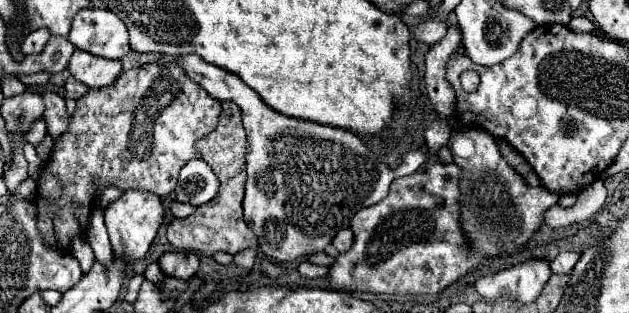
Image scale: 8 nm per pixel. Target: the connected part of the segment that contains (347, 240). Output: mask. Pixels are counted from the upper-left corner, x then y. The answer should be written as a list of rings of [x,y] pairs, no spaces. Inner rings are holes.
[[[351,228],[341,230],[341,232],[333,238],[333,246],[335,246],[339,252],[347,252],[347,250],[351,248],[351,244],[353,244],[353,232],[351,232]]]

